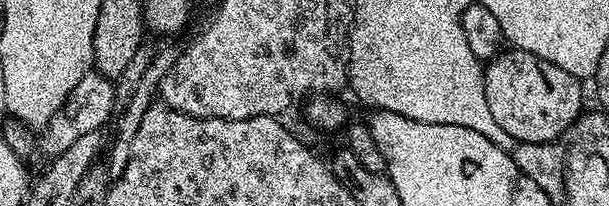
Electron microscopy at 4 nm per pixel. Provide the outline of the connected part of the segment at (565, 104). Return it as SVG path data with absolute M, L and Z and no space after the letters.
M524 49L502 51L484 66L485 69L485 105L487 116L493 120L494 126L501 129L514 142L547 143L557 141L565 132L572 130L583 112L581 105L581 85L578 78L567 75L563 67L555 67L539 55L527 53Z

